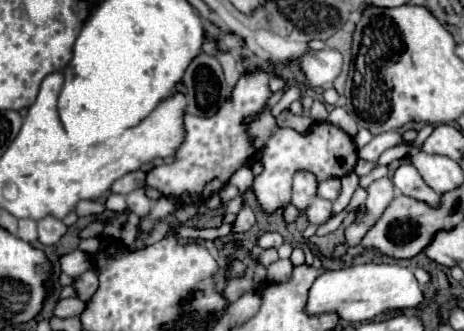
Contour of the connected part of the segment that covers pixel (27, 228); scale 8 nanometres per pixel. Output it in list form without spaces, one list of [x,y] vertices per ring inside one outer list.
[[[20,220],[20,224],[18,224],[18,238],[22,238],[24,242],[36,242],[36,238],[38,238],[36,222],[34,220]]]

